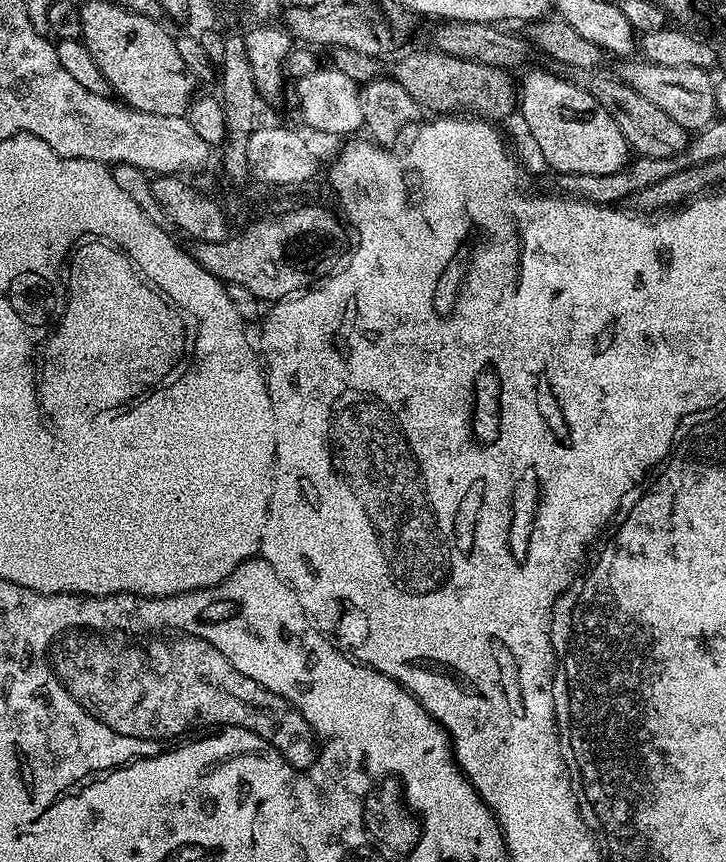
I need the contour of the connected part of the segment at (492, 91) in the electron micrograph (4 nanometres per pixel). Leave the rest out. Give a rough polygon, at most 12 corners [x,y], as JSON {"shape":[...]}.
{"shape":[[412,52],[390,72],[421,107],[500,122],[507,69]]}

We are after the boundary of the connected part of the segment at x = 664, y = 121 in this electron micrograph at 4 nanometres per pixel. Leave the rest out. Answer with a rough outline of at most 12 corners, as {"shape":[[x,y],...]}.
{"shape":[[559,65],[618,122],[637,157],[679,156],[683,128],[623,80]]}

